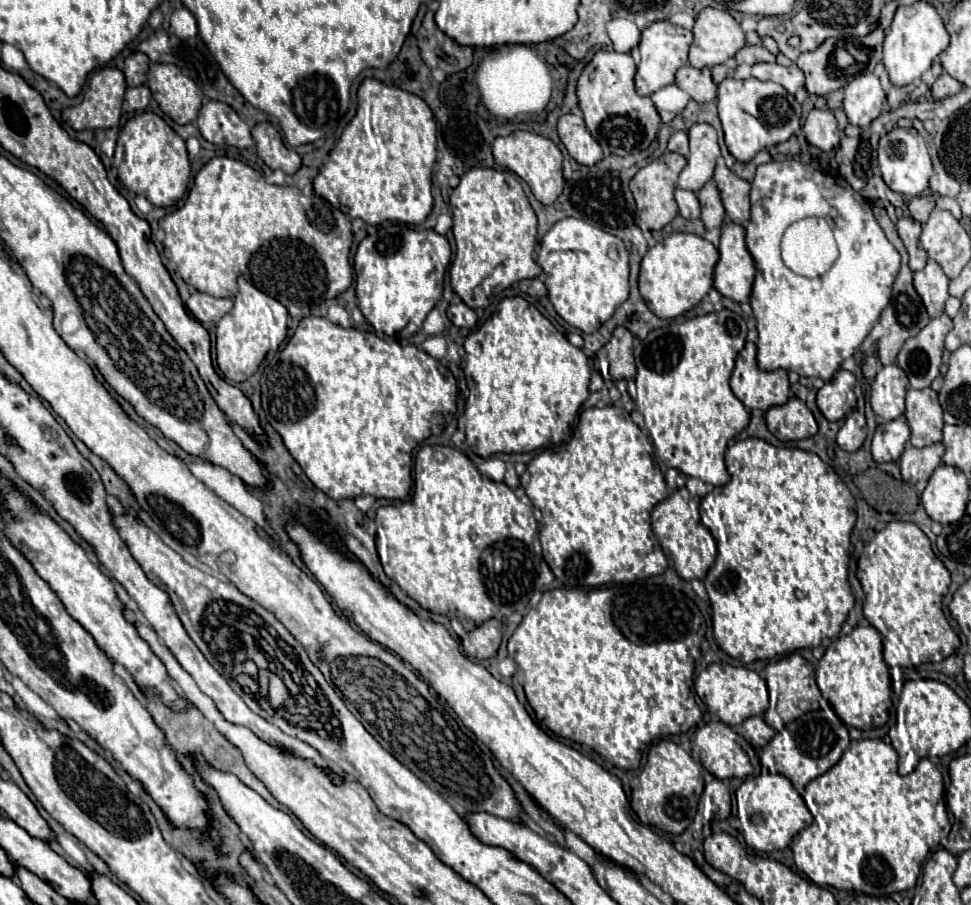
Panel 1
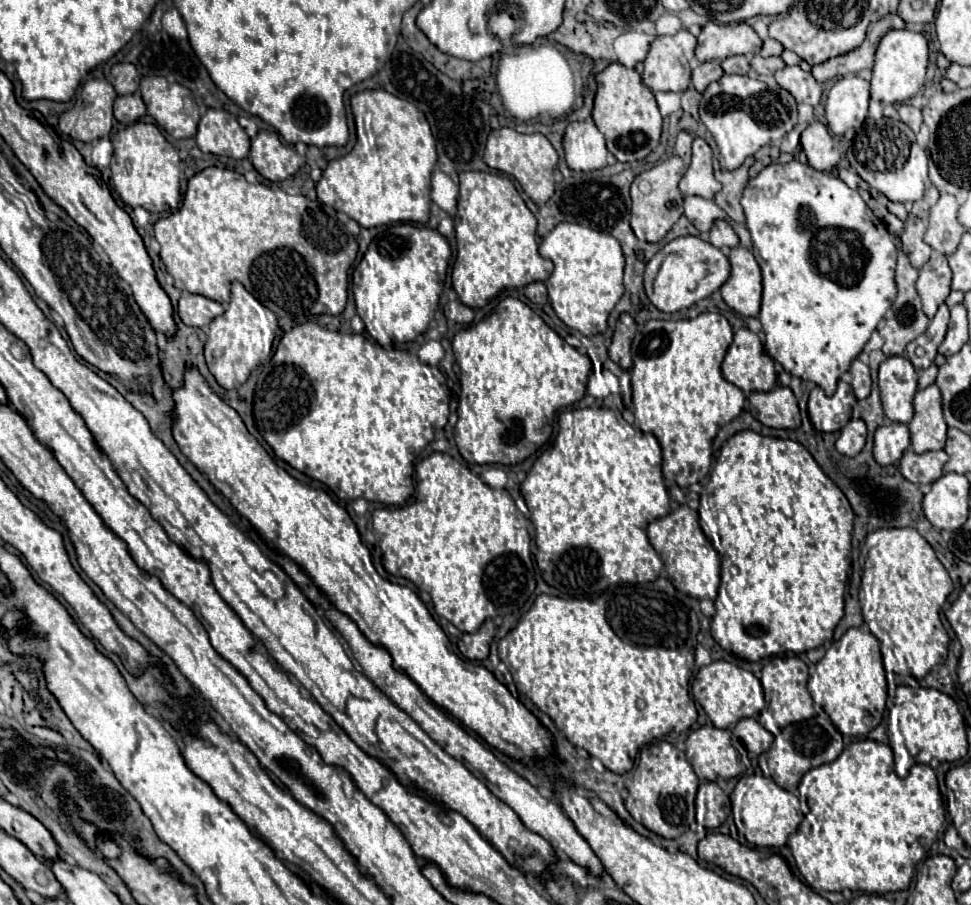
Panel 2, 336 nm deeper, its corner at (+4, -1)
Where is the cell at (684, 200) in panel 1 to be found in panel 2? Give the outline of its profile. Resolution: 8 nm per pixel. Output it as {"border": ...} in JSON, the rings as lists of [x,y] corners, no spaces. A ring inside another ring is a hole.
{"border":[[[687,196],[685,198],[685,216],[703,234],[709,232],[711,224],[717,218],[727,218],[727,214],[713,200],[705,200],[701,196]]]}

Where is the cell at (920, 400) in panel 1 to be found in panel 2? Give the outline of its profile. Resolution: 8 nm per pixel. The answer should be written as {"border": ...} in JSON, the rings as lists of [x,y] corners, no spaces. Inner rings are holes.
{"border":[[[935,384],[917,390],[915,400],[915,414],[909,422],[911,432],[911,448],[917,454],[929,450],[941,450],[946,444],[948,426],[941,410],[941,392]]]}

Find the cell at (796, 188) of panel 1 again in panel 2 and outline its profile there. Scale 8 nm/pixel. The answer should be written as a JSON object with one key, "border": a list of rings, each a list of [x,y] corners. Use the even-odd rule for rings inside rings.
{"border":[[[797,160],[787,162],[787,164],[773,162],[769,166],[765,166],[755,178],[751,178],[747,182],[747,186],[743,190],[741,206],[743,206],[745,218],[747,218],[747,230],[751,232],[751,238],[753,238],[753,254],[755,254],[757,264],[761,266],[761,272],[763,272],[763,302],[761,302],[759,320],[763,324],[763,334],[765,334],[765,352],[775,362],[779,362],[789,374],[793,374],[797,378],[803,378],[803,380],[811,380],[817,386],[821,386],[827,396],[833,396],[839,376],[849,370],[851,362],[859,356],[859,352],[867,344],[869,336],[873,334],[873,330],[877,328],[877,324],[881,322],[881,318],[885,316],[885,312],[889,310],[891,302],[897,296],[897,284],[895,284],[897,246],[893,242],[893,236],[887,232],[885,224],[871,212],[871,208],[863,202],[863,198],[859,196],[857,190],[851,190],[837,176],[817,172],[809,164],[801,164]]]}

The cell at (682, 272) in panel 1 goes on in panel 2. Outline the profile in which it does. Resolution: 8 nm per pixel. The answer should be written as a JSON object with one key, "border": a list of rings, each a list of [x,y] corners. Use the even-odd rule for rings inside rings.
{"border":[[[681,236],[665,244],[645,266],[643,282],[651,304],[661,312],[677,312],[711,296],[729,278],[729,260],[713,244],[697,236]]]}

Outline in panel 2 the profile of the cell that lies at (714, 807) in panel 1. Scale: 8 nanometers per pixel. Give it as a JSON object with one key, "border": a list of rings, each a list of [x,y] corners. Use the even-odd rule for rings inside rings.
{"border":[[[716,782],[699,786],[695,798],[696,822],[707,829],[719,827],[730,813],[730,799]]]}

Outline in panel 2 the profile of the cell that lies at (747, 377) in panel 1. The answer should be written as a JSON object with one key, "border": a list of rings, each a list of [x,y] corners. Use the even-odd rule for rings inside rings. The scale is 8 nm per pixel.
{"border":[[[739,328],[735,332],[721,372],[725,380],[735,384],[743,392],[769,392],[777,382],[773,360],[765,356],[759,336],[749,328]]]}

